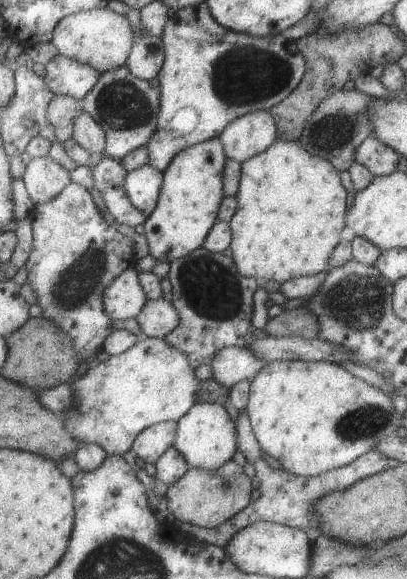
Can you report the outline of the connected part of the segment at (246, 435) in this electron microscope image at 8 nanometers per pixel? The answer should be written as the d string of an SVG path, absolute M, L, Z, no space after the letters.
M245 410L238 413L235 425L237 430L237 451L246 458L246 461L252 465L252 469L256 472L255 477L258 480L257 489L260 492L260 497L252 501L247 507L244 507L239 513L236 513L234 517L230 517L230 519L218 525L218 527L200 528L188 523L178 522L178 519L173 519L172 523L176 530L206 544L224 548L241 528L256 522L271 522L290 528L298 528L304 531L311 541L314 541L319 535L320 523L322 523L321 515L314 511L314 501L320 500L322 495L344 491L346 487L354 485L358 479L372 476L387 468L386 457L382 457L378 451L370 449L370 451L366 451L354 461L350 461L348 465L332 469L326 473L316 475L316 477L291 475L281 468L279 470L271 469L265 463L261 457L261 448L254 438Z

